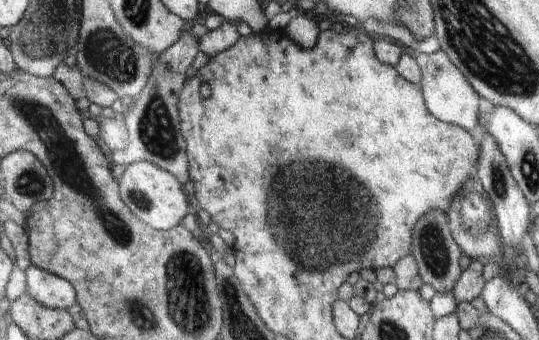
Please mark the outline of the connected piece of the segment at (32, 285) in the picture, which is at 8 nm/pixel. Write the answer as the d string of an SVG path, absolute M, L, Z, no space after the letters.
M34 265L25 274L27 288L40 304L48 308L70 310L78 302L75 288L66 278Z

